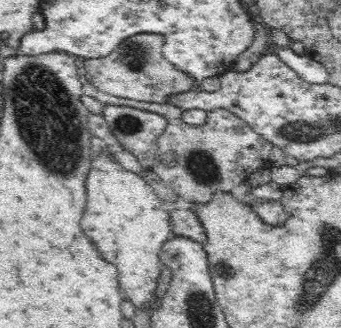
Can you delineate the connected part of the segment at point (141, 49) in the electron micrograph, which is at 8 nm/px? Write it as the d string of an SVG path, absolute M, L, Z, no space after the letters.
M140 33L128 37L114 49L112 54L96 59L84 58L84 82L92 84L96 89L126 99L136 101L150 101L150 103L171 103L169 99L188 91L200 91L197 81L179 72L163 57L161 47L164 39L162 35L154 33Z

